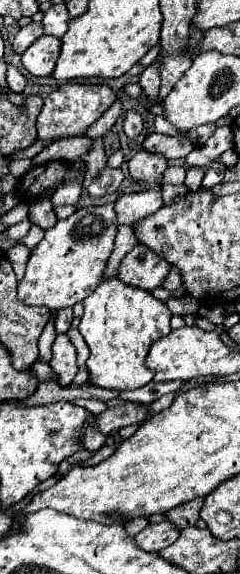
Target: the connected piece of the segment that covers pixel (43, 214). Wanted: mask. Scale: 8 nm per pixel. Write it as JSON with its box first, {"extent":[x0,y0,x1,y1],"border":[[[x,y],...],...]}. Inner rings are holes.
{"extent":[28,198,56,230],"border":[[[42,198],[42,200],[38,200],[38,202],[34,202],[34,204],[30,204],[30,214],[28,214],[28,218],[32,220],[32,222],[36,222],[38,226],[42,226],[42,230],[48,230],[48,228],[52,228],[54,224],[56,224],[56,214],[54,214],[54,208],[52,208],[52,204],[50,204],[50,198]]]}

